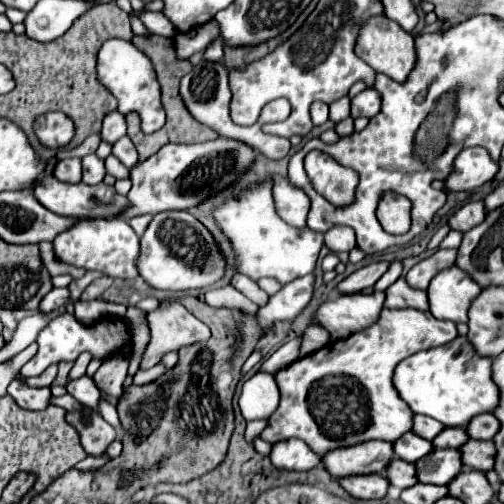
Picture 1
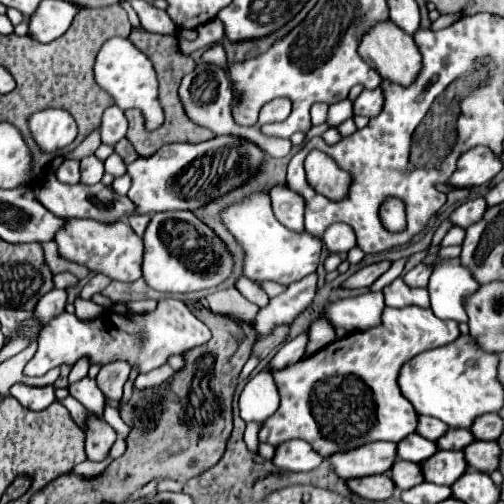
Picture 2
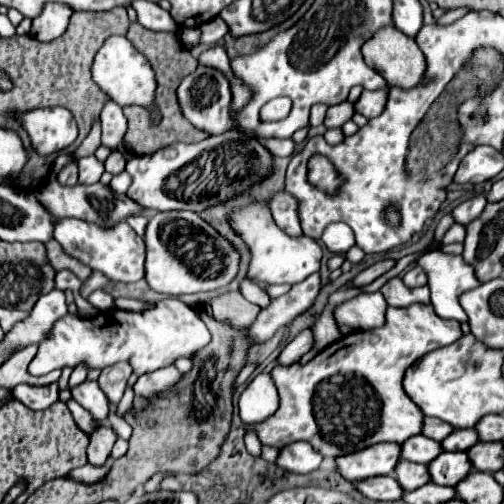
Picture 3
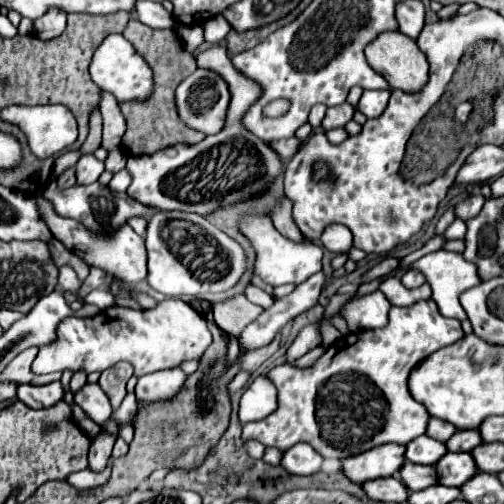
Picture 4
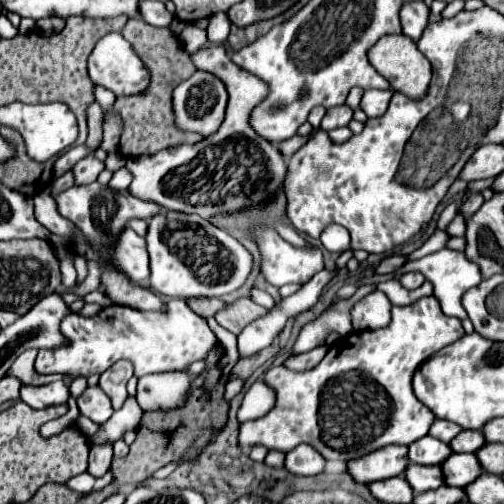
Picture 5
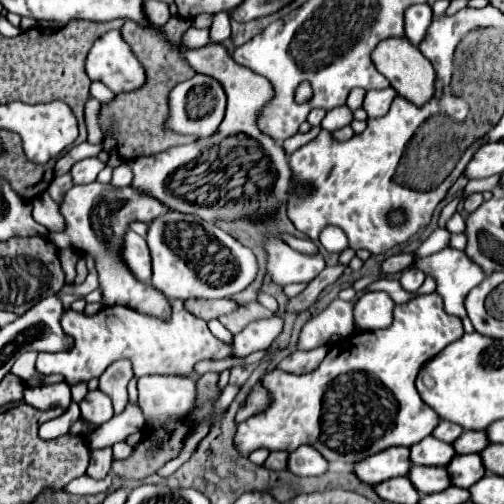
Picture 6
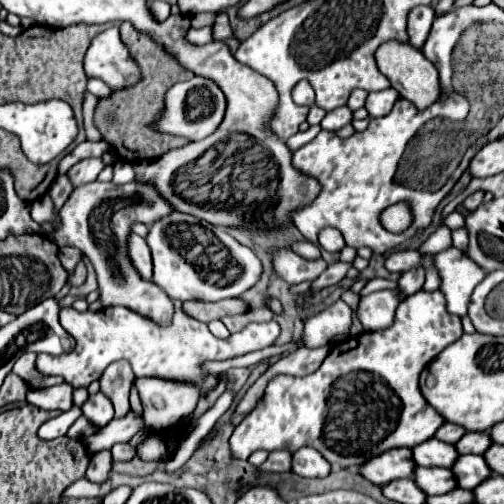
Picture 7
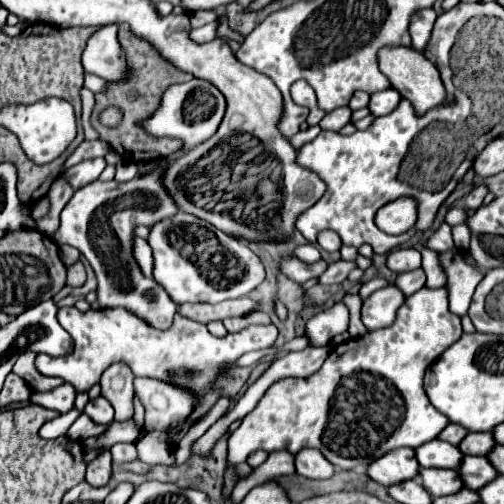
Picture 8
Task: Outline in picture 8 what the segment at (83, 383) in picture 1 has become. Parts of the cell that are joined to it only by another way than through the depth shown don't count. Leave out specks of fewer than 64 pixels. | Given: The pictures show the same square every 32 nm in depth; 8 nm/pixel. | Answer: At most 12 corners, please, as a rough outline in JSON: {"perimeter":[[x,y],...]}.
{"perimeter":[[106,398],[88,402],[84,414],[96,424],[110,424],[114,408]]}

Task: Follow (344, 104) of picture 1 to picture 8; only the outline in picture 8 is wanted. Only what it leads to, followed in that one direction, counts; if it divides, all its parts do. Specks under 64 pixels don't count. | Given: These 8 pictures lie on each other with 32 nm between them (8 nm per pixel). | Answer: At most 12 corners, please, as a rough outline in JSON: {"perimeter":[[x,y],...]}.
{"perimeter":[[348,106],[328,112],[320,120],[322,130],[340,130],[350,122]]}

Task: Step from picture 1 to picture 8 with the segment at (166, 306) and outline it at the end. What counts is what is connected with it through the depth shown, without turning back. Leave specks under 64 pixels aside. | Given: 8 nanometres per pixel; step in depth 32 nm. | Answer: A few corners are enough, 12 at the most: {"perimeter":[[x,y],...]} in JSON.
{"perimeter":[[124,308],[58,310],[66,356],[36,356],[78,392],[124,362],[200,400],[276,326],[222,338],[174,318],[152,330]]}

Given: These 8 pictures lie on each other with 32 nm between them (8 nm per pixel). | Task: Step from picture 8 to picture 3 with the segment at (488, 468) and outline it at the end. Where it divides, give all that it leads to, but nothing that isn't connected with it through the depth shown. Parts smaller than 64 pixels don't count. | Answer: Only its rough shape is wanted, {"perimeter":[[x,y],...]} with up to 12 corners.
{"perimeter":[[442,452],[428,464],[440,486],[456,486],[472,472],[466,452]]}

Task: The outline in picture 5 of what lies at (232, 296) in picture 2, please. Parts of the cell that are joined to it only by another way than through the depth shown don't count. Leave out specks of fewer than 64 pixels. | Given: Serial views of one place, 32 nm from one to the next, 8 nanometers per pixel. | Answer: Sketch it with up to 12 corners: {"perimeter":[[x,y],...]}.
{"perimeter":[[238,300],[216,320],[240,334],[246,324],[264,316],[266,308],[252,300]]}

